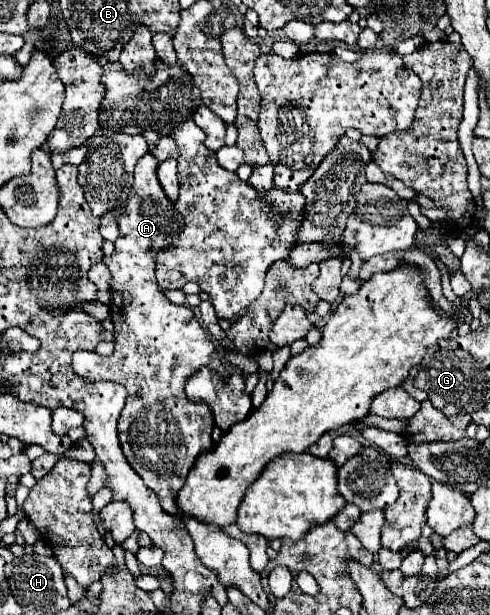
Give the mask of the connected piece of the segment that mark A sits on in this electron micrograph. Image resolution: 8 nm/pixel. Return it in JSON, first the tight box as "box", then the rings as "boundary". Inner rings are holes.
{"box":[72,155,228,515],"boundary":[[[144,155],[136,169],[130,197],[120,207],[104,213],[104,217],[114,219],[120,227],[114,253],[104,257],[112,275],[110,315],[116,337],[114,353],[102,357],[95,351],[76,351],[72,355],[72,369],[86,381],[116,381],[126,387],[128,399],[118,419],[122,451],[146,487],[160,497],[162,509],[178,515],[176,497],[188,471],[202,453],[214,449],[210,437],[214,429],[212,409],[204,401],[190,401],[184,385],[202,367],[216,371],[222,379],[228,377],[228,371],[216,351],[216,341],[202,329],[194,311],[188,305],[174,305],[158,287],[156,255],[180,239],[178,227],[184,225],[184,219],[158,181],[158,161],[154,155]]]}

